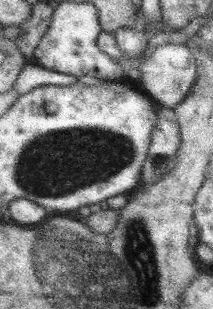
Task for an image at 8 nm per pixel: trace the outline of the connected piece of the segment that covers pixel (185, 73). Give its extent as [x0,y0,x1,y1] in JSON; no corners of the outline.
[137,43,195,108]

